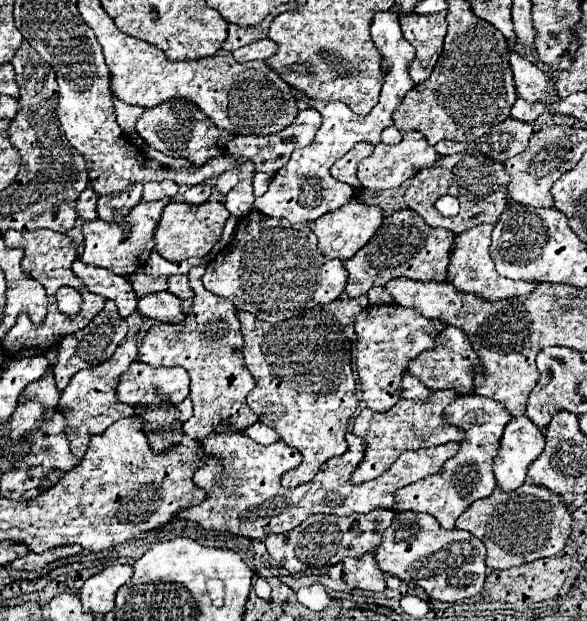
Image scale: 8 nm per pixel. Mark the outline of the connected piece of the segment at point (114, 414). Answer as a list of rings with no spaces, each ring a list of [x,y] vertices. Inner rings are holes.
[[[129,337],[127,341],[123,341],[115,353],[111,355],[111,359],[103,361],[97,367],[89,367],[85,371],[79,371],[73,375],[73,379],[69,381],[69,385],[65,387],[65,391],[61,391],[59,397],[59,411],[67,421],[65,427],[65,437],[69,441],[69,449],[71,455],[77,457],[79,461],[83,459],[85,451],[87,451],[87,443],[91,435],[103,433],[113,421],[121,419],[121,417],[133,417],[133,405],[123,405],[117,401],[115,397],[115,385],[117,385],[117,377],[135,361],[137,355],[137,341],[133,337]]]

